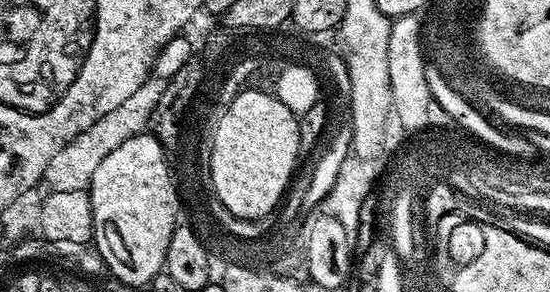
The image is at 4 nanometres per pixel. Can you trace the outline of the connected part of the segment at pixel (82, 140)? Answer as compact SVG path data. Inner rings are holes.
M151 75L144 83L140 83L140 88L133 95L124 103L120 103L120 107L116 107L116 111L108 111L108 115L92 123L88 131L64 143L64 147L60 147L60 151L56 151L52 159L48 159L48 167L42 172L41 184L47 185L45 188L51 193L89 190L92 175L96 175L96 167L100 167L104 155L112 155L112 151L116 151L116 147L120 147L124 139L132 139L149 130L152 111L155 110L160 97L164 95L166 84L163 78Z

